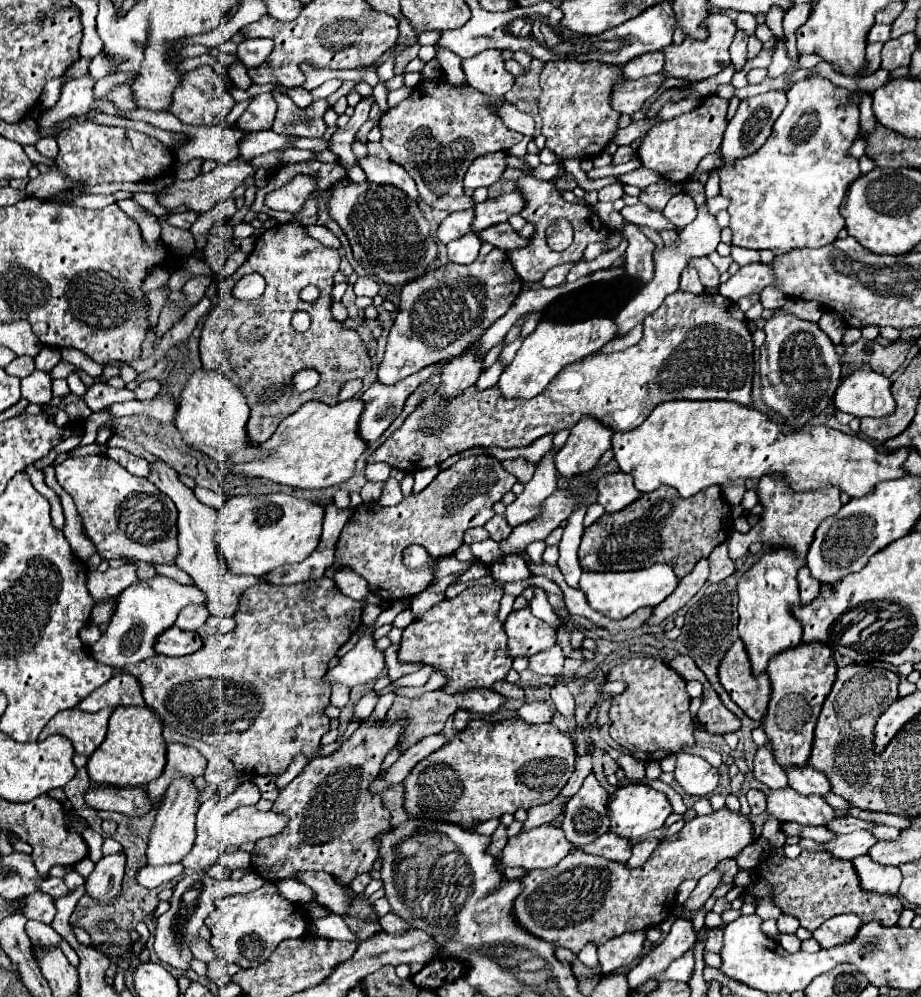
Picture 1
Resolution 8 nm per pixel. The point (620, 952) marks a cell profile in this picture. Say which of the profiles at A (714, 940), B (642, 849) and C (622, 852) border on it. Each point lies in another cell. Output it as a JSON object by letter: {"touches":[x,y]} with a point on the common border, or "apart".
{"A":"apart","B":"apart","C":"apart"}

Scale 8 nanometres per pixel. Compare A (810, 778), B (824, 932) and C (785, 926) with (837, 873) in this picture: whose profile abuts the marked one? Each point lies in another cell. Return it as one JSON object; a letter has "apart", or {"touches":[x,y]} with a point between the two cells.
{"A":"apart","B":{"touches":[839,914]},"C":{"touches":[792,916]}}

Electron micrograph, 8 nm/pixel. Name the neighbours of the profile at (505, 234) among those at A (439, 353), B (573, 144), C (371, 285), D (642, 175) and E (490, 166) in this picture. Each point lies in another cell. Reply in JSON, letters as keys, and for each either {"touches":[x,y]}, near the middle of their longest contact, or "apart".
{"A":{"touches":[500,248]},"B":"apart","C":"apart","D":"apart","E":"apart"}

